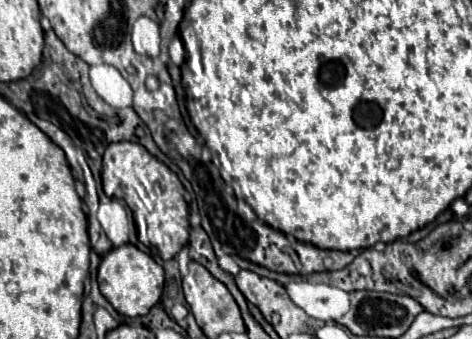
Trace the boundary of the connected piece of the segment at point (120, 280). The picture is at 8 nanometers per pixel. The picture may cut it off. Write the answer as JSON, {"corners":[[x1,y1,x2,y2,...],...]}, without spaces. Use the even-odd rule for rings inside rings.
{"corners":[[132,243,114,247,102,257,98,269,98,285,102,295,112,303,112,307,126,317,142,317,160,303,162,287,164,287,164,269,144,251,134,247]]}

